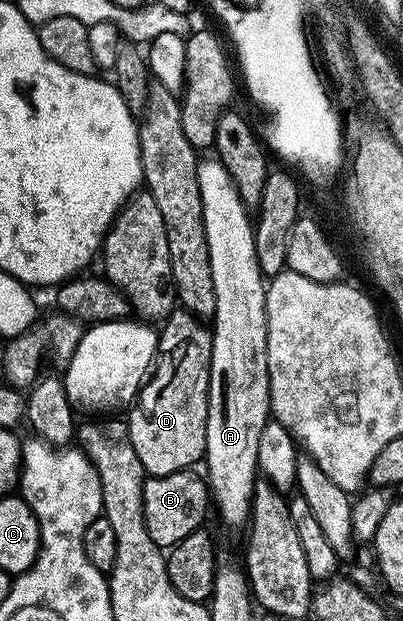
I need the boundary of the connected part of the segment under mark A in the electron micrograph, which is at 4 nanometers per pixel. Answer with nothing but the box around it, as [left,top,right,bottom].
[197,158,270,529]

